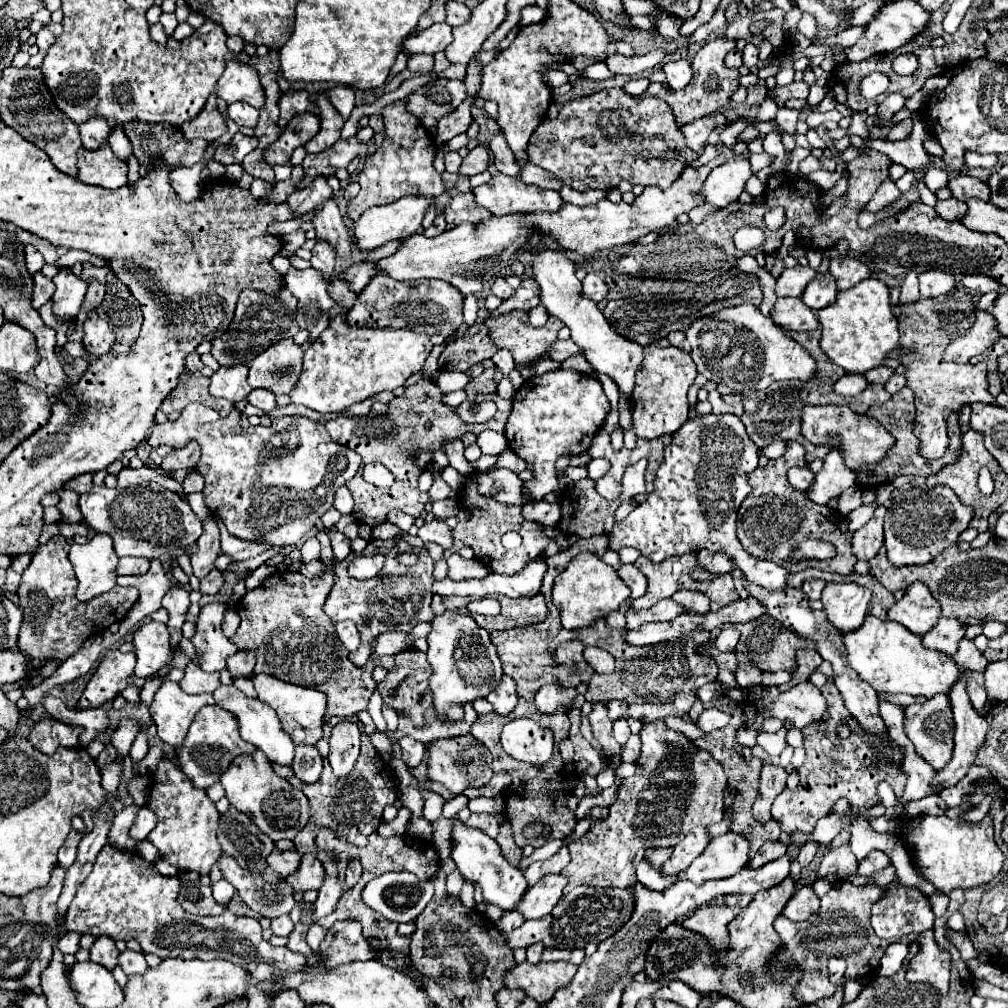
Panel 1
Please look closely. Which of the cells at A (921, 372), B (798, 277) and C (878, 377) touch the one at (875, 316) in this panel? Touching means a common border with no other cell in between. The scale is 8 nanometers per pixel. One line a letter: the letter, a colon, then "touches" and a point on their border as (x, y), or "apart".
A: touches (897, 326)
B: apart
C: touches (872, 369)

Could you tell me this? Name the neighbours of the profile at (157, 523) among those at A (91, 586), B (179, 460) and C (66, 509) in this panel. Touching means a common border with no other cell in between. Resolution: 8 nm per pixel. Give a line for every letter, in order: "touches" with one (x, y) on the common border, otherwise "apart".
A: touches (112, 541)
B: apart
C: touches (80, 509)

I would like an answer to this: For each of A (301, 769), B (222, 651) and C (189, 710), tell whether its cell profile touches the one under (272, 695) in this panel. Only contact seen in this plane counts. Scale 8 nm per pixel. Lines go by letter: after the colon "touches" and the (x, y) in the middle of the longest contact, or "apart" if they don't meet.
A: touches (305, 744)
B: apart
C: apart

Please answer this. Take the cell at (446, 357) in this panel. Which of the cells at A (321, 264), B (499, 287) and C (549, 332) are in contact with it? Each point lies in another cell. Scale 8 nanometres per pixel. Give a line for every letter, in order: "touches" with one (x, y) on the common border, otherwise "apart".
A: apart
B: apart
C: touches (489, 335)

